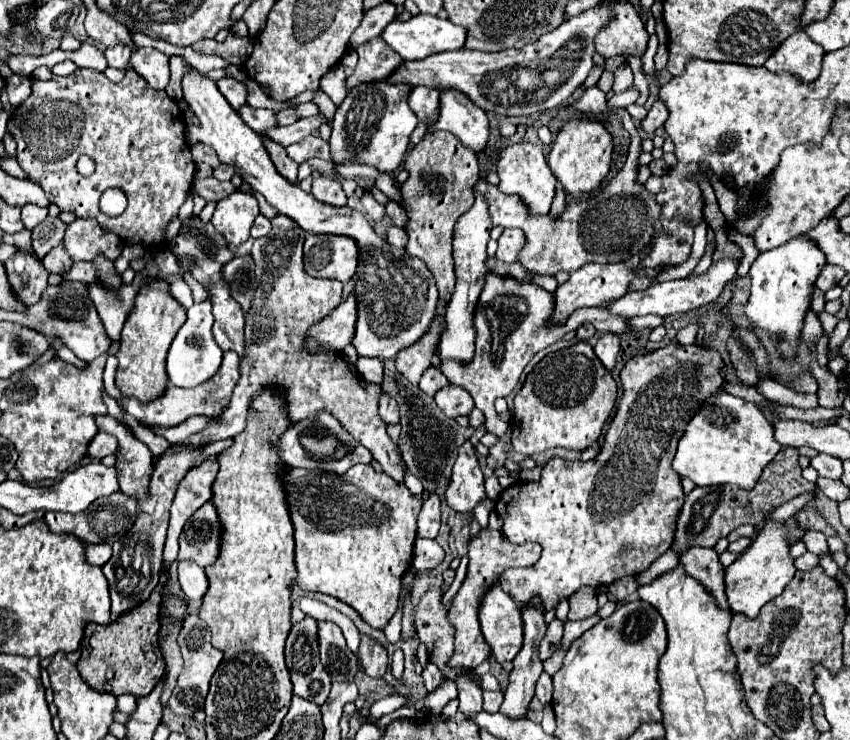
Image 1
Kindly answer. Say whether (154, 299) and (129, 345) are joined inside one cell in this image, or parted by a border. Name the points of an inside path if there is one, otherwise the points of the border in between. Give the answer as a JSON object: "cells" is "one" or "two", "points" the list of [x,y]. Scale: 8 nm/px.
{"cells":"one","points":[[147,318],[141,342]]}

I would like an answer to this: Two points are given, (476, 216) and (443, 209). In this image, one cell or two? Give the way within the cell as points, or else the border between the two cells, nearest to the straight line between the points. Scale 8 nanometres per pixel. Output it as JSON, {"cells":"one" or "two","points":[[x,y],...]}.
{"cells":"two","points":[[453,293],[455,290],[453,229],[458,218],[474,205],[475,194]]}

